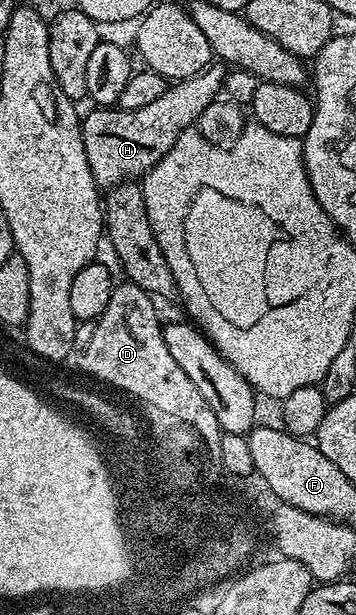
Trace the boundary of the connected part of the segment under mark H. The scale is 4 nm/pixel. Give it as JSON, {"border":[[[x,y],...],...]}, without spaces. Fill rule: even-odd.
{"border":[[[210,62],[204,70],[196,72],[191,78],[170,83],[160,98],[155,102],[150,102],[148,106],[142,106],[140,110],[122,112],[109,106],[97,106],[92,109],[94,112],[84,113],[81,122],[83,150],[87,154],[87,162],[98,189],[107,190],[115,183],[133,182],[144,177],[145,173],[153,168],[161,160],[163,154],[175,144],[179,134],[192,129],[209,104],[218,99],[226,75],[227,68],[224,63]]]}

